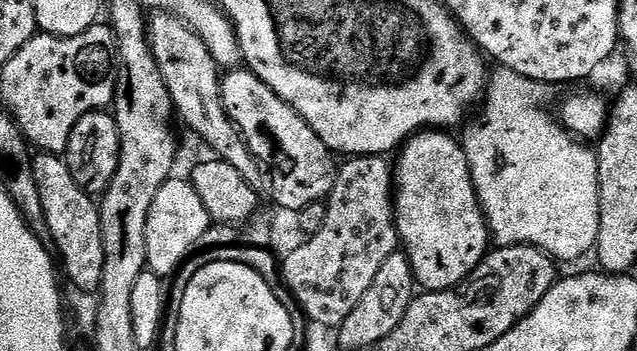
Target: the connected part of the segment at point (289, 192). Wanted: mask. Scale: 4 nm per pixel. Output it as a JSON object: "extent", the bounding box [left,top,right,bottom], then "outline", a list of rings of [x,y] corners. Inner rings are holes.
{"extent":[220,67,338,213],"outline":[[[240,67],[221,78],[220,98],[223,99],[228,118],[235,123],[247,143],[248,150],[265,169],[270,197],[278,206],[290,213],[297,213],[310,203],[325,200],[332,193],[338,168],[335,156],[306,121],[272,88]]]}

